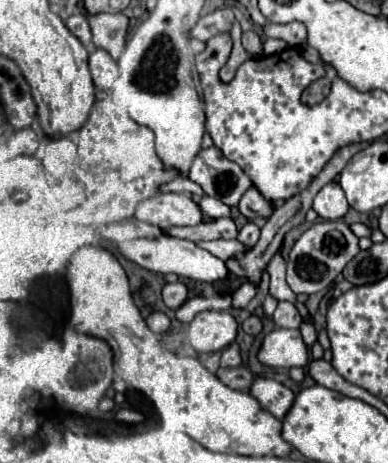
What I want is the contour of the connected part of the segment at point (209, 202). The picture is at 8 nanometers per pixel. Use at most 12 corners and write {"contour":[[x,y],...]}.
{"contour":[[203,197],[201,207],[213,219],[229,217],[231,209],[219,199]]}

